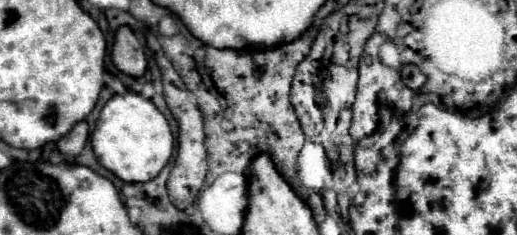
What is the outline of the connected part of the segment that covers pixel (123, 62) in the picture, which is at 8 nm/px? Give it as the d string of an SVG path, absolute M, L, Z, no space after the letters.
M128 26L116 30L116 42L112 48L112 64L134 78L140 78L146 72L146 56L138 38Z

